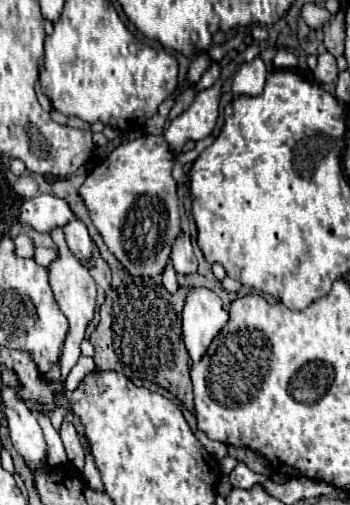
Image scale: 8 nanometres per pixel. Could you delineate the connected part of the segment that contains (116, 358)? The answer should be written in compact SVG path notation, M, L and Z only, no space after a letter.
M83 166L75 172L70 179L57 179L51 183L53 193L59 198L66 198L75 216L80 216L82 222L90 228L90 236L96 242L102 258L108 262L112 270L112 290L106 296L106 302L100 306L100 324L90 336L90 342L96 350L94 362L98 370L112 370L122 372L124 376L136 380L148 380L154 382L166 390L170 390L174 396L178 396L188 410L194 408L192 404L192 382L190 382L190 366L188 366L188 354L186 346L182 342L182 306L186 298L186 288L180 286L176 294L170 294L160 282L156 286L150 282L150 278L134 278L126 272L122 262L110 254L108 246L102 242L102 236L98 234L96 226L90 222L90 214L78 194L80 184L86 180L89 170Z

